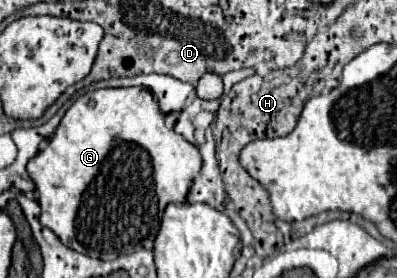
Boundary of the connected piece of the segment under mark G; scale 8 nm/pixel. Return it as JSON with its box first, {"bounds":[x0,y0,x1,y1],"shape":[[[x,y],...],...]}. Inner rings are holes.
{"bounds":[28,87,202,261],"shape":[[[144,87],[98,89],[78,97],[62,117],[48,147],[28,161],[28,173],[42,207],[40,223],[52,229],[66,247],[102,261],[132,253],[134,247],[152,249],[166,205],[186,199],[202,167],[200,151],[176,135],[164,117],[156,97]]]}

